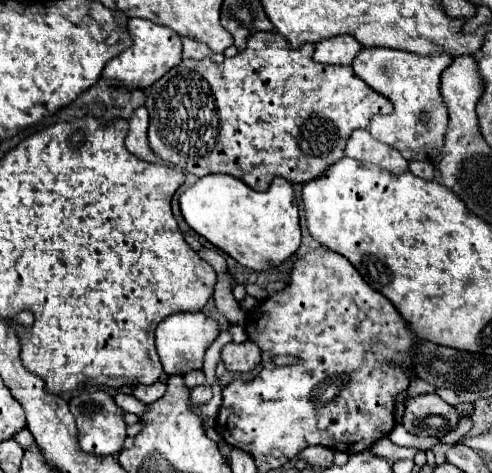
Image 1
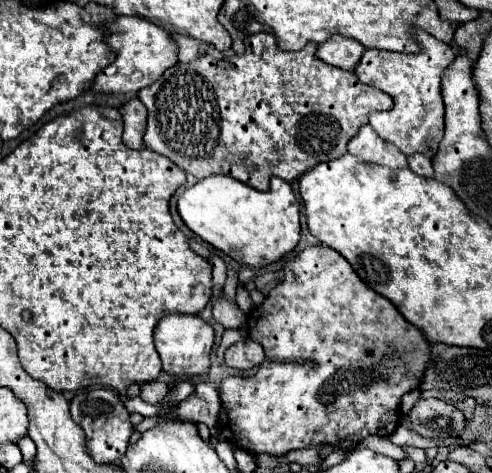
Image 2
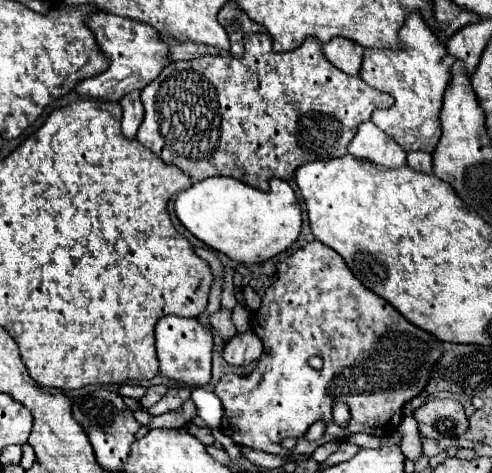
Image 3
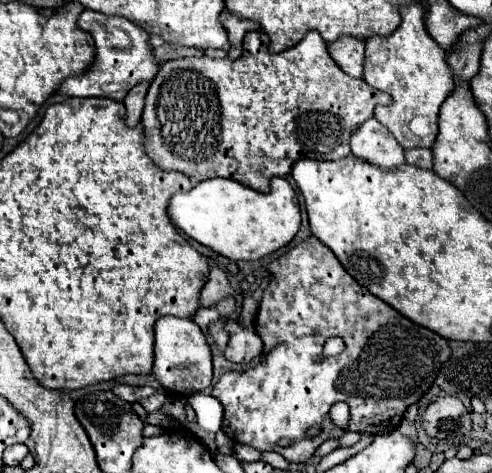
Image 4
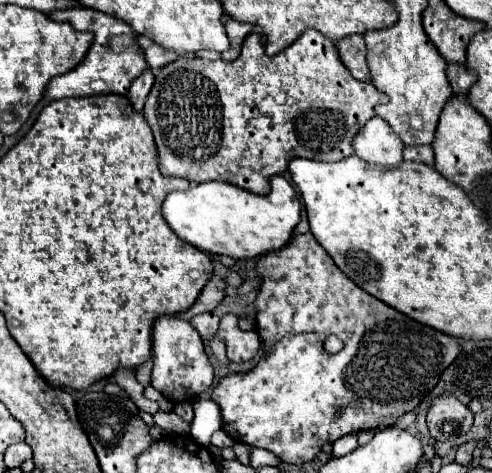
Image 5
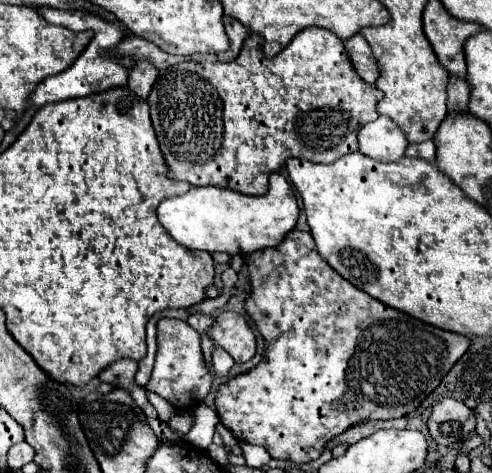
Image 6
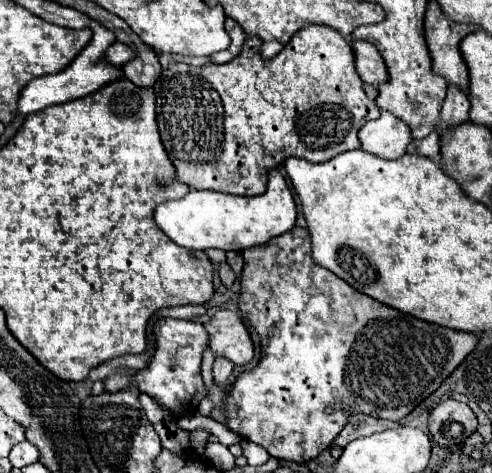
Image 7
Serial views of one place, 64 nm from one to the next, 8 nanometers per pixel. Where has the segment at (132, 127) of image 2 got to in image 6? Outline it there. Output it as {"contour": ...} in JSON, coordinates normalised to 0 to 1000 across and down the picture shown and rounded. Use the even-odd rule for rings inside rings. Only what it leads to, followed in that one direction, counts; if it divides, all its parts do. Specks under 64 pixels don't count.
{"contour":[[[276,131],[276,144],[264,152],[260,165],[260,186],[280,203],[280,207],[301,207],[309,178],[321,161],[321,148],[305,131]]]}

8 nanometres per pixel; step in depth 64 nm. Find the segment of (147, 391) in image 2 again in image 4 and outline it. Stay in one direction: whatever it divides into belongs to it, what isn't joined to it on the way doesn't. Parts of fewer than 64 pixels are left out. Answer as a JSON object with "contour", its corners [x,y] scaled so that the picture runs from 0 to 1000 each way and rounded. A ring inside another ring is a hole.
{"contour":[[[325,820],[325,825],[321,825],[321,829],[313,829],[309,837],[301,837],[301,841],[285,846],[285,854],[293,858],[293,867],[297,867],[297,871],[317,871],[317,867],[333,854],[337,837],[341,837],[341,829],[333,829],[333,820]]]}

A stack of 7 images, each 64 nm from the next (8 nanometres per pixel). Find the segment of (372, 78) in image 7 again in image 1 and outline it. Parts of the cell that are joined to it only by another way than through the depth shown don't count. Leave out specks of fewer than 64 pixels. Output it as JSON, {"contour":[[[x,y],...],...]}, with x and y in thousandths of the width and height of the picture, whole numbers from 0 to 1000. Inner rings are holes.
{"contour":[[[695,72],[642,93],[638,127],[659,135],[715,135],[724,114],[736,106],[736,93],[724,89],[715,76]]]}

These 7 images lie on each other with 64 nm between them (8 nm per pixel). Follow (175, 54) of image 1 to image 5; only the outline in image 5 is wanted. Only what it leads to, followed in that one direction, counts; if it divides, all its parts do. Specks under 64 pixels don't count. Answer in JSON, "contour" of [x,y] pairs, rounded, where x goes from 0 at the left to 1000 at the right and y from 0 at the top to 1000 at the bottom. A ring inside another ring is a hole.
{"contour":[[[154,17],[154,21],[114,21],[102,30],[106,42],[118,47],[142,47],[154,63],[183,63],[191,72],[191,93],[171,123],[163,140],[150,148],[114,161],[98,186],[93,186],[93,207],[122,211],[122,207],[167,207],[167,203],[187,203],[187,199],[256,199],[268,169],[297,148],[305,148],[293,110],[285,106],[276,80],[280,68],[272,68],[252,42],[240,42],[232,34],[220,34],[199,21],[183,17]]]}

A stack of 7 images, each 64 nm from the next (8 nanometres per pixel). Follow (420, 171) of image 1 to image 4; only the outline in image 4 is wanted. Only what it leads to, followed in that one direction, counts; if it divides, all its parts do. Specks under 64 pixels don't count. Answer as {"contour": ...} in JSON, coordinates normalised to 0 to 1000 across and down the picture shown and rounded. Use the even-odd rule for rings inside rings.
{"contour":[[[837,313],[825,317],[825,342],[862,359],[878,359],[878,317],[870,313]]]}

